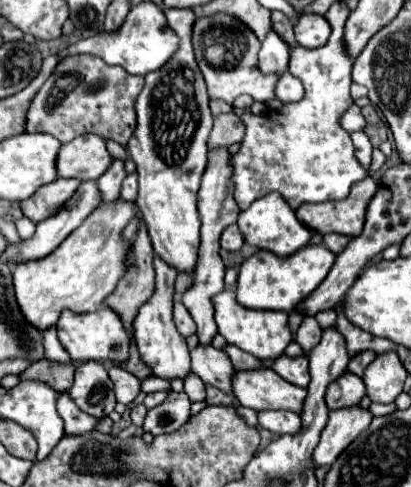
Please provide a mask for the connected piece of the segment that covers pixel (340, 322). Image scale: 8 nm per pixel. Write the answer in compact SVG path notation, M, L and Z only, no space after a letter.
M337 311L337 331L341 331L341 335L345 339L349 357L355 357L361 351L373 351L373 353L379 355L379 353L385 353L385 351L395 347L395 343L391 343L389 339L379 339L379 337L367 335L359 327L347 323L345 315L341 315L339 311Z

